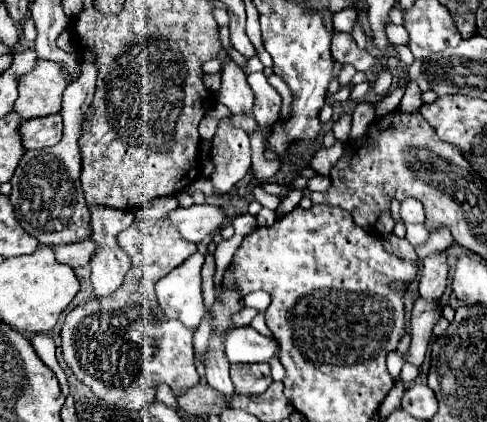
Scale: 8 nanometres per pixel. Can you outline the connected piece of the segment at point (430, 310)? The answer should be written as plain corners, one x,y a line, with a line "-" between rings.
418,300
414,304
414,310
412,310
412,318
410,318
410,324
412,324
412,342
408,346
408,352
404,356
404,360
416,368
422,366
424,362
424,354
428,350
428,344
430,344
430,338
432,338
432,326
436,324
440,316
440,310
438,310
438,302
426,302
426,300

